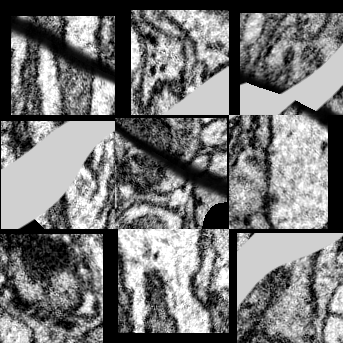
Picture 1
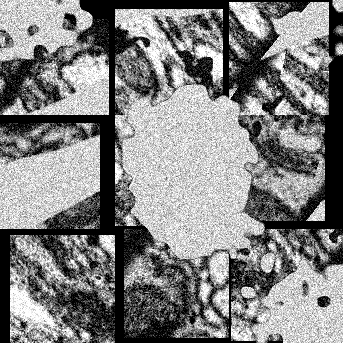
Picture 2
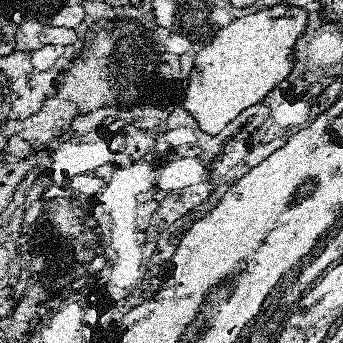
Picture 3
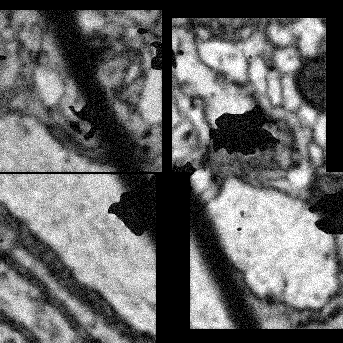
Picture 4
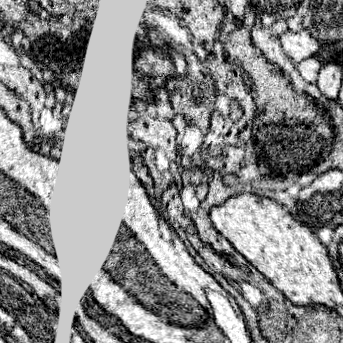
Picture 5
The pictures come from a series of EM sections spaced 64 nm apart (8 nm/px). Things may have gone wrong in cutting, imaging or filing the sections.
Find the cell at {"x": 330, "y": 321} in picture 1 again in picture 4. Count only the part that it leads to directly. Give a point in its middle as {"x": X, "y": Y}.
{"x": 258, "y": 72}

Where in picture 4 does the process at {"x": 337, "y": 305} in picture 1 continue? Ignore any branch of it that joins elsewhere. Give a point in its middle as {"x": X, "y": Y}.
{"x": 285, "y": 59}

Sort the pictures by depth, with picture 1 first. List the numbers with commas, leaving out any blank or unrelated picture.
1, 5, 2, 3, 4

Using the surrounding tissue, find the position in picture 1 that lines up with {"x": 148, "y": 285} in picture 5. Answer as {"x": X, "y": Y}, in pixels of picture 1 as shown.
{"x": 72, "y": 91}

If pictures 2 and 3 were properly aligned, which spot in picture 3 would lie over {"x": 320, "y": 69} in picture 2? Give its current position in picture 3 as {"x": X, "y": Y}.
{"x": 324, "y": 214}

